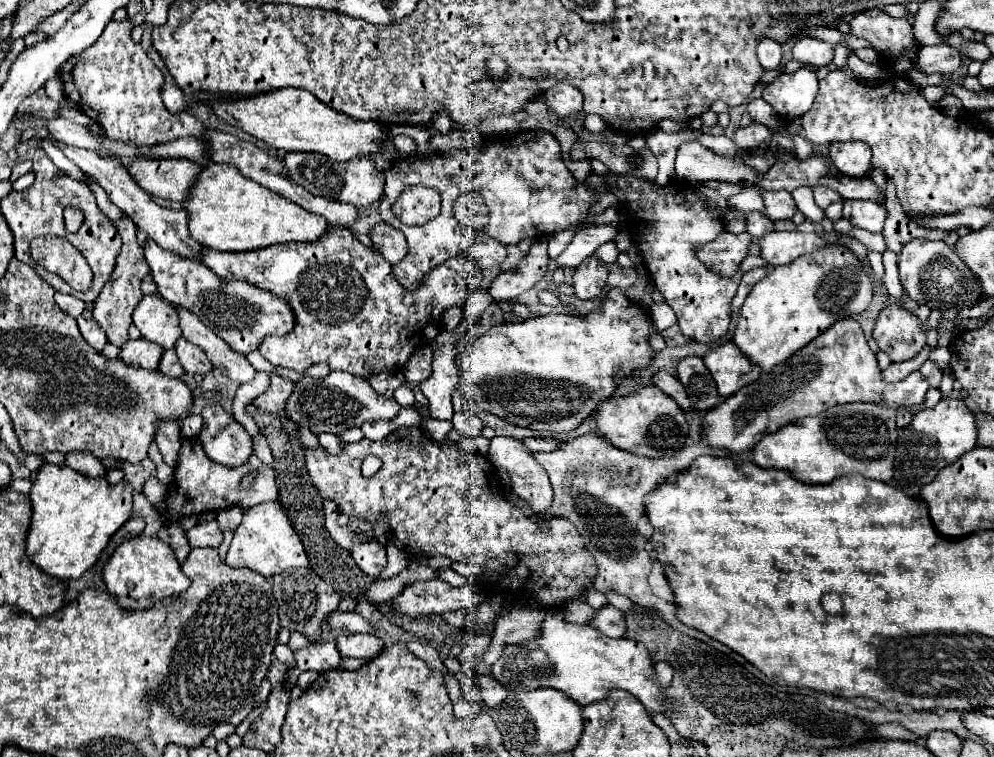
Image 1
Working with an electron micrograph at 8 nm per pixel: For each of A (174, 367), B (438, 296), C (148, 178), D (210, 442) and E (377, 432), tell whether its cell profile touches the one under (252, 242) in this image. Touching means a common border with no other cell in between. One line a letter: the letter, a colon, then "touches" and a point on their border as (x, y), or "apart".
A: apart
B: touches (265, 247)
C: touches (192, 183)
D: apart
E: apart

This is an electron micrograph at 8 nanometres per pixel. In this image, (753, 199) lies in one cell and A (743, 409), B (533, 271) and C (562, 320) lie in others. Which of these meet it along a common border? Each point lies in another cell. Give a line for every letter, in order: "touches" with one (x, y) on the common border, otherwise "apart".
A: apart
B: apart
C: apart

